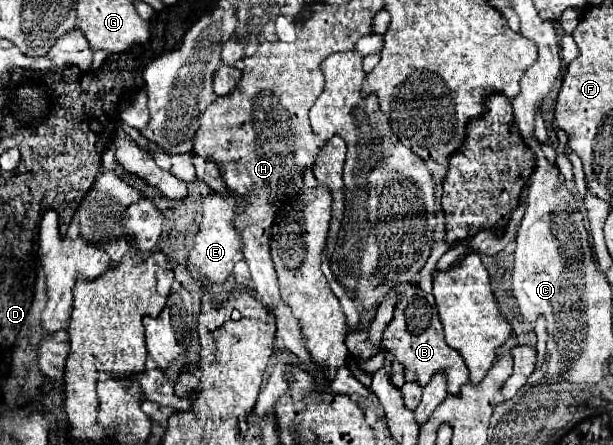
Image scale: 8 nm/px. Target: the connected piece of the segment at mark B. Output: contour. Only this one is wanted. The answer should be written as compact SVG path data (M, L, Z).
M403 283L399 287L393 287L389 291L389 297L397 297L399 301L397 301L397 305L393 309L391 323L383 331L381 343L383 343L383 347L387 347L391 351L391 355L399 363L405 365L405 379L407 381L417 381L421 385L427 385L429 379L433 377L433 373L445 371L447 373L447 391L449 393L459 393L461 385L469 381L469 371L467 371L459 351L451 349L445 343L443 327L439 323L437 307L433 303L433 295L425 293L419 285Z

